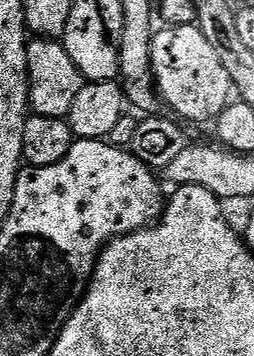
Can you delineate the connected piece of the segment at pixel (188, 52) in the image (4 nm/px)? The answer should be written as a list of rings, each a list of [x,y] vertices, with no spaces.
[[[197,23],[175,28],[166,26],[155,31],[150,65],[154,71],[156,92],[161,103],[165,107],[167,104],[175,112],[171,113],[183,121],[217,121],[218,115],[232,102],[228,70],[224,70],[224,62],[220,62],[220,57],[208,38],[200,34]]]

